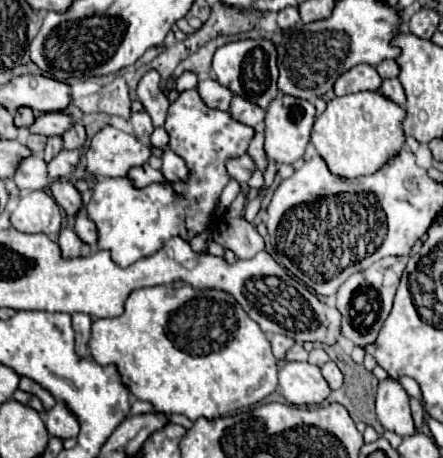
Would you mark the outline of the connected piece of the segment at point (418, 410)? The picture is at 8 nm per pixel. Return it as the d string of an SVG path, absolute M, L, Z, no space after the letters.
M412 398L410 406L412 406L414 426L416 426L416 430L422 430L422 426L424 426L424 408L422 408L422 402L420 402L420 400L416 400L416 398Z

